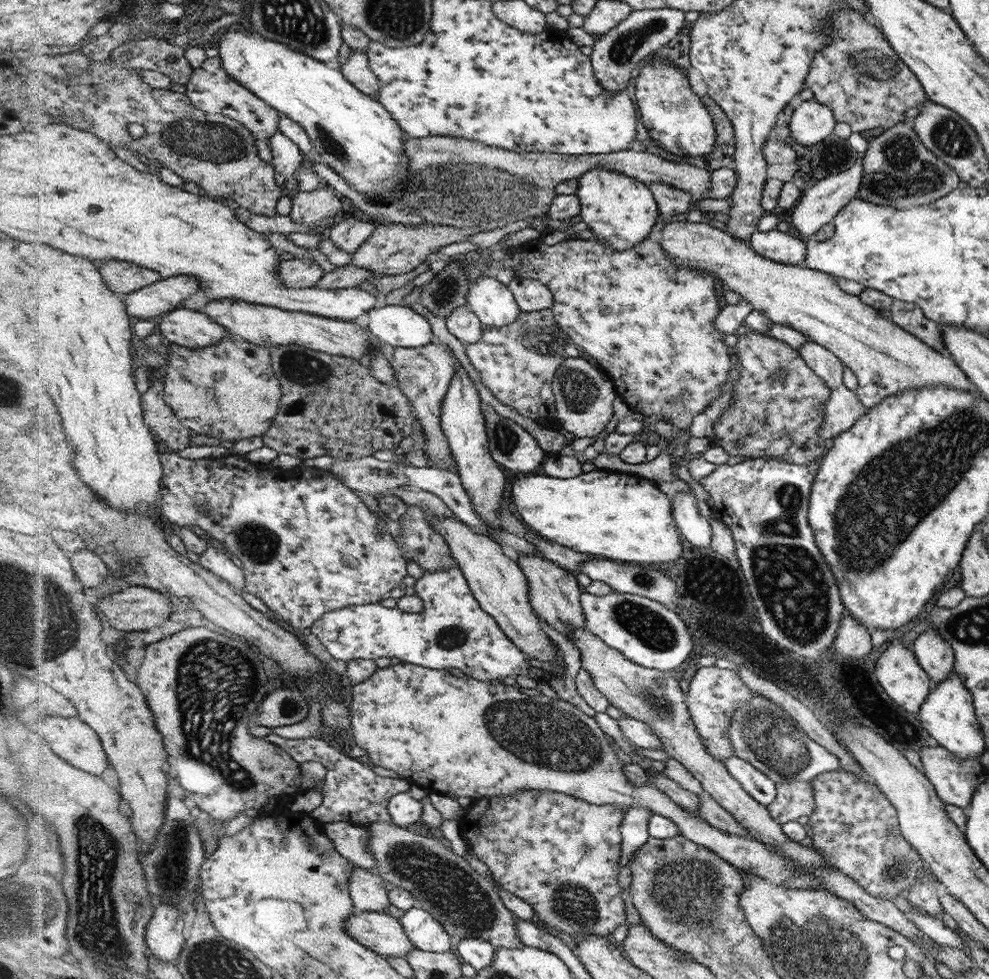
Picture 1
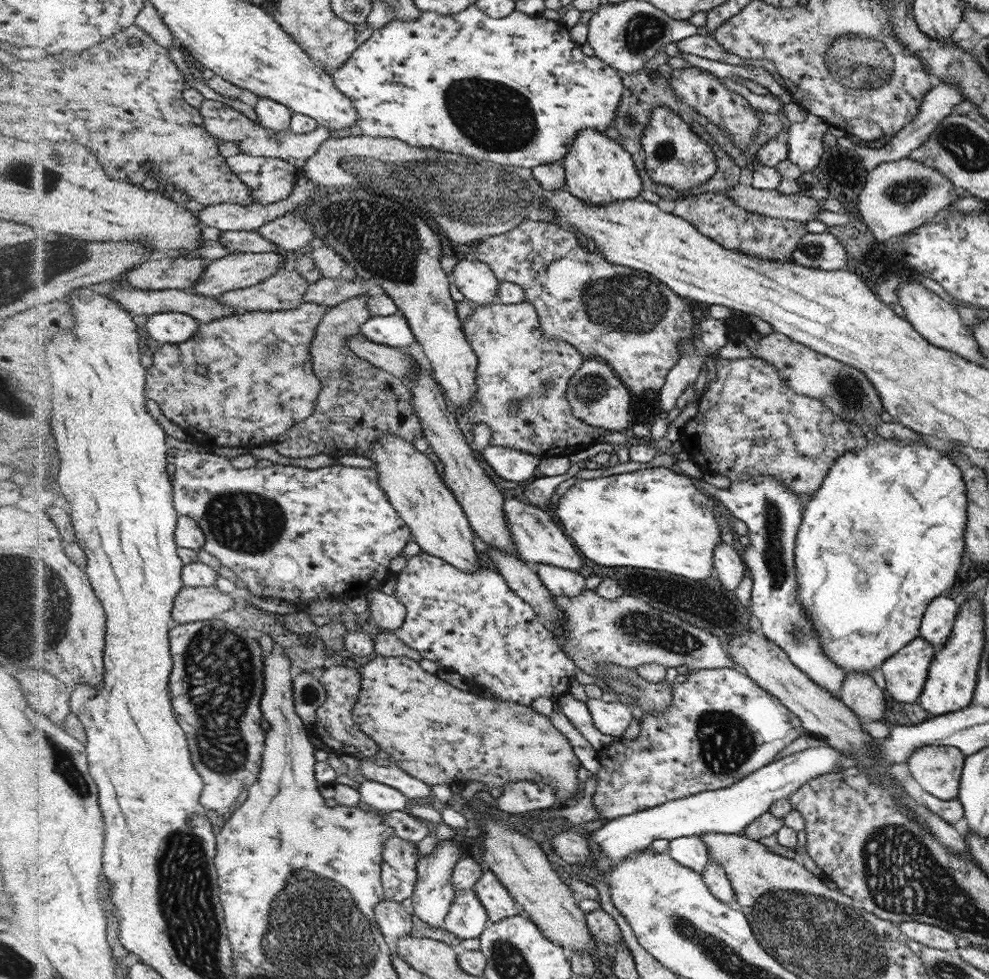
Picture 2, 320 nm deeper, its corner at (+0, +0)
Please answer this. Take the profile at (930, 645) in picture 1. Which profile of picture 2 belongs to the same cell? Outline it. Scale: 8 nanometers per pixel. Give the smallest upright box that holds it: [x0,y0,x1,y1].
[920,596,959,646]

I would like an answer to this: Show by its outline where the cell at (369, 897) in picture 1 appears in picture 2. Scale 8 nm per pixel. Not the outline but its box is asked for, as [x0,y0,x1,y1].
[376,901,412,942]

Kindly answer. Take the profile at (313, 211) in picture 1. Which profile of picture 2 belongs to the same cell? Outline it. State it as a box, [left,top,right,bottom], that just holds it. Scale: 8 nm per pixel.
[260,210,314,250]

